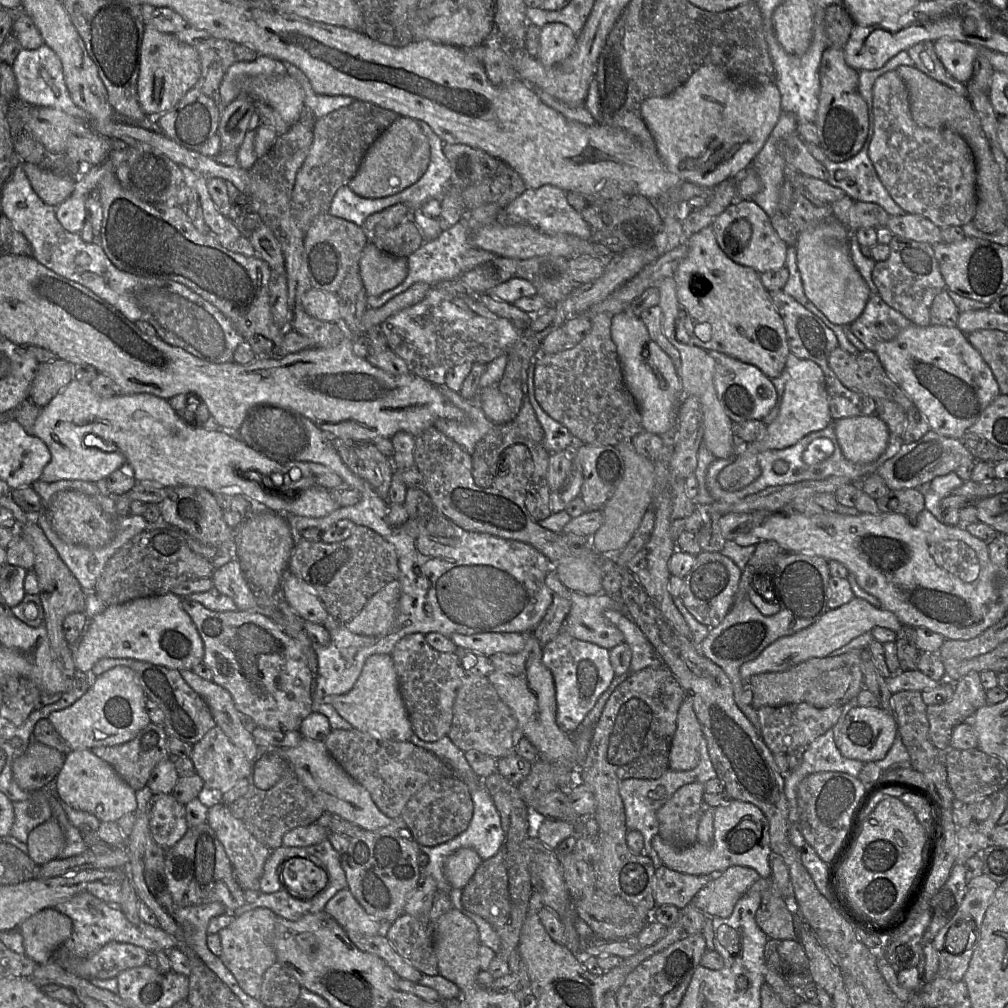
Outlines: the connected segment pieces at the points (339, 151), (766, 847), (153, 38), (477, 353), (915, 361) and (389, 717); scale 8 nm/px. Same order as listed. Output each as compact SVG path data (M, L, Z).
M356 100L315 121L313 143L296 176L291 198L292 214L304 235L319 215L329 211L337 190L344 185L348 186L367 150L399 117L392 110Z
M732 800L728 805L713 808L713 841L709 845L699 841L677 848L666 843L659 834L652 838L652 848L661 864L671 870L691 875L709 875L716 878L732 866L750 867L761 878L771 876L769 823L764 813L755 805L739 800Z
M145 23L137 94L141 109L147 116L157 117L173 109L196 86L200 75L200 58L194 46L180 41L173 33L159 32Z
M434 287L422 301L394 314L380 326L388 348L406 363L409 372L438 387L445 383L447 372L454 366L465 362L487 365L497 357L508 354L523 334L510 321L489 311L476 296L456 296Z
M911 324L895 338L878 343L875 353L886 372L926 417L930 430L962 439L984 409L1001 394L979 351L958 327Z
M371 655L353 688L346 694L328 696L323 703L331 704L337 713L349 722L353 728L380 739L408 742L414 734L401 697L392 655Z

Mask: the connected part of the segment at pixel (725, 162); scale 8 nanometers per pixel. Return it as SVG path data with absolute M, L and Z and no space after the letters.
M716 65L702 66L670 95L648 98L641 105L641 116L666 168L682 182L706 188L740 177L782 113L781 94L773 81L742 84Z

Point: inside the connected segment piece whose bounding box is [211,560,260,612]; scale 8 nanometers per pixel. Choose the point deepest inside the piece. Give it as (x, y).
(228, 579)

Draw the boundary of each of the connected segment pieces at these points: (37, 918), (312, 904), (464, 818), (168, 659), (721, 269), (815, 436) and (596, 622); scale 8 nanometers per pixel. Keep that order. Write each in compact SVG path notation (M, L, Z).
M54 908L40 911L19 927L25 956L37 965L51 961L55 951L71 937L72 920Z
M283 889L271 894L261 893L254 903L246 903L232 914L237 917L242 911L255 908L259 904L269 906L271 911L279 917L296 921L305 915L324 911L326 902L324 902L324 892L320 892L312 900L300 900L291 897Z
M456 776L432 780L417 791L404 807L401 818L419 846L434 847L464 832L473 817L469 787Z
M172 593L136 598L123 604L108 605L98 615L89 618L88 624L72 648L76 668L79 672L92 673L93 666L102 658L130 658L166 668L191 670L203 662L204 646L190 616L181 605L181 597Z
M712 227L693 234L687 241L688 254L679 264L673 278L680 304L680 316L684 316L689 343L707 351L717 351L759 368L770 379L778 377L786 368L791 352L784 321L777 311L769 291L760 279L760 273L748 266L737 264L720 249Z
M832 421L826 428L809 433L793 446L780 450L760 452L757 455L757 462L761 474L743 489L727 491L722 488L716 479L711 483L709 493L715 502L731 504L771 486L794 484L803 480L822 480L831 475L846 477L851 482L859 482L866 476L873 474L879 466L894 457L903 444L904 440L901 436L891 433L887 448L879 458L868 464L853 463L844 457L836 437L834 421Z
M554 567L546 576L545 583L551 589L553 595L558 595L571 602L571 609L563 623L562 633L566 633L581 641L593 643L607 650L624 642L623 633L606 617L606 612L608 611L620 611L620 605L615 597L605 593L585 595L570 591L559 581Z

